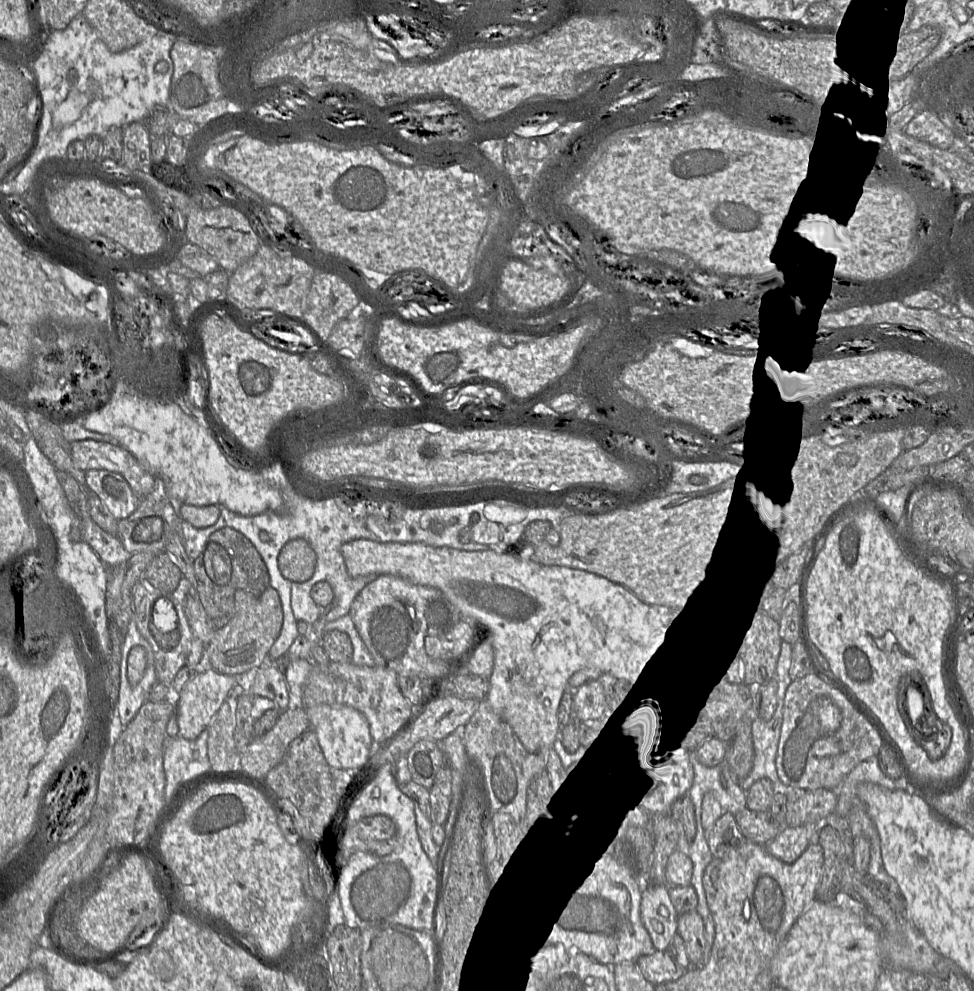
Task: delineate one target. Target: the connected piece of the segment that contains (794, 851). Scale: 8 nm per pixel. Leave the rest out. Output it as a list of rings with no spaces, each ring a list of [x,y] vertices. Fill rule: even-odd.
[[[806,824],[799,827],[784,826],[777,836],[764,847],[775,858],[791,864],[795,862],[811,844],[820,824]]]

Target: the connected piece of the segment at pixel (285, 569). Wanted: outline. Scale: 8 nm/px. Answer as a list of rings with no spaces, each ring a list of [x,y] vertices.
[[[302,538],[287,542],[278,556],[278,566],[281,574],[291,582],[306,582],[314,574],[316,568],[316,553]]]

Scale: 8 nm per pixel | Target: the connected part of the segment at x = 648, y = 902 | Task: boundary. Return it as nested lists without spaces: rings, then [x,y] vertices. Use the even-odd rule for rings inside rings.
[[[667,884],[643,887],[640,916],[655,949],[667,950],[677,933],[678,917],[669,897]]]

